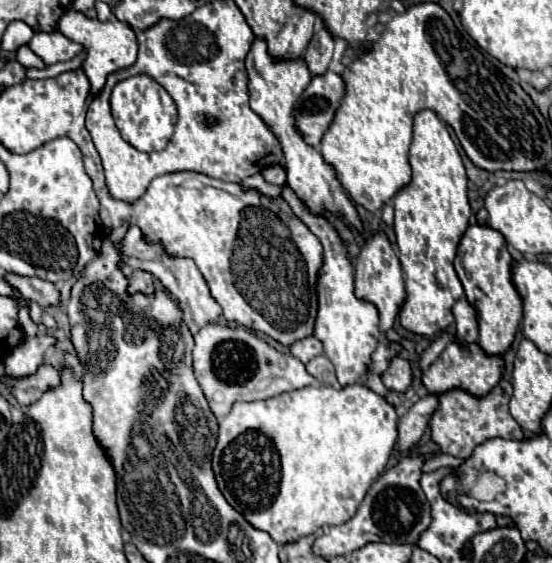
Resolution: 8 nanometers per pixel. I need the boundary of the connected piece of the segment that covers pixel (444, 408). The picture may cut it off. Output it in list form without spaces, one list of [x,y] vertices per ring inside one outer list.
[[[501,380],[487,396],[475,398],[463,390],[451,390],[439,398],[439,406],[433,412],[429,426],[431,426],[431,440],[441,448],[443,454],[451,454],[457,458],[469,458],[473,448],[489,438],[511,438],[521,440],[523,430],[509,414],[509,398],[511,398],[511,384]]]

